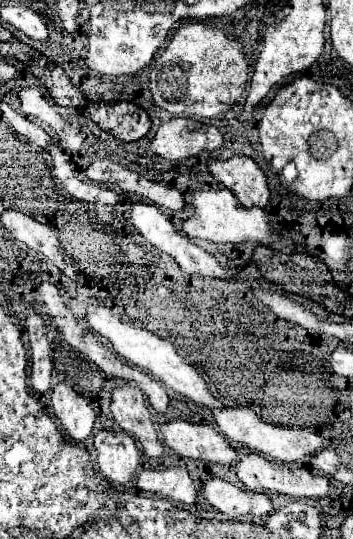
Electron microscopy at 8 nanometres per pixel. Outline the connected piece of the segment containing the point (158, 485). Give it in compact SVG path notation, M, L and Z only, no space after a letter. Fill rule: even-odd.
M168 468L168 470L144 470L138 474L136 478L136 484L142 492L152 492L152 494L158 494L162 492L162 498L170 498L170 500L178 500L178 502L184 502L188 506L196 504L196 486L192 482L192 478L188 476L188 472L184 468Z

